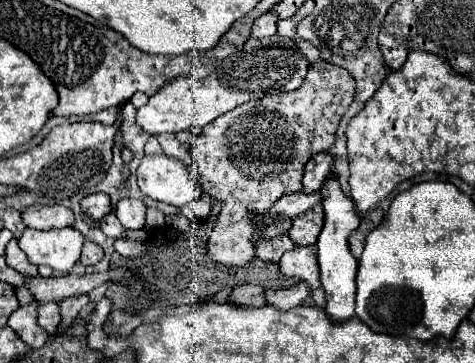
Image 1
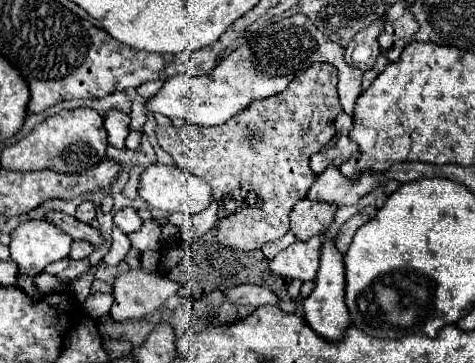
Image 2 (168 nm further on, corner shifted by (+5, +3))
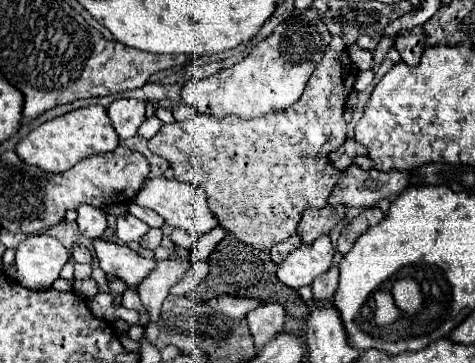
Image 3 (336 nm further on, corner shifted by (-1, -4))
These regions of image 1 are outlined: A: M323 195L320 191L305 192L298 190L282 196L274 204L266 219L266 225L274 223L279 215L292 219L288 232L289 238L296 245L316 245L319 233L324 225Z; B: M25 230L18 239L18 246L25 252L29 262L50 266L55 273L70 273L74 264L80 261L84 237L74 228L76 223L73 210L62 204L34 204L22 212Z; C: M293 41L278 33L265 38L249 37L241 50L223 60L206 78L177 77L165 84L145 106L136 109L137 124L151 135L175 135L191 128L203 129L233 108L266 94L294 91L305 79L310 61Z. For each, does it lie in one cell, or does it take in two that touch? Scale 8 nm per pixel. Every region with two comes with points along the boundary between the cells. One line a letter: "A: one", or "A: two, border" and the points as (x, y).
A: two, border (321, 203), (318, 202), (291, 218)
B: two, border (25, 227), (30, 226), (39, 229), (73, 227)
C: one

